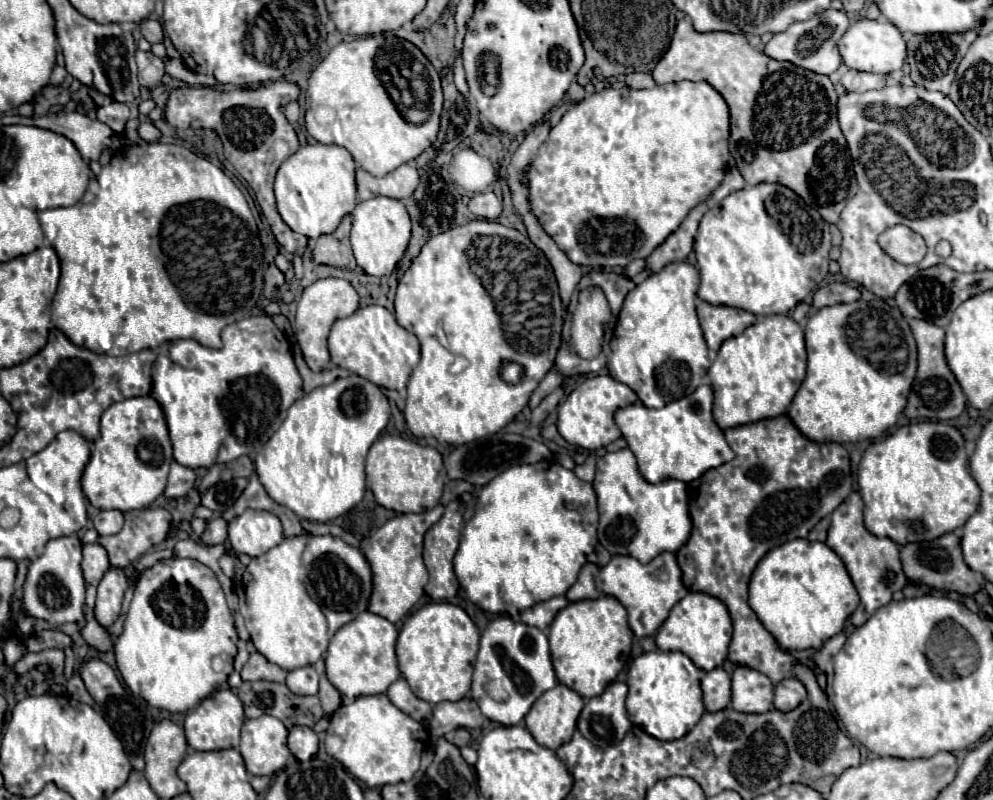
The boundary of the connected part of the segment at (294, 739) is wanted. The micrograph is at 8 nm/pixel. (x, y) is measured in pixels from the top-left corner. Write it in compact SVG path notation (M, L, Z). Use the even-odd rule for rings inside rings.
M293 726L289 730L289 750L297 760L311 760L317 754L317 734L307 726Z

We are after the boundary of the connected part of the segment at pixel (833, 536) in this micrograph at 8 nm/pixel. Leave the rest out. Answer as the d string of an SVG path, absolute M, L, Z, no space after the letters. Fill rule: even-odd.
M851 492L847 496L847 500L833 510L831 514L831 528L829 528L829 536L827 536L827 546L831 550L835 550L839 554L839 558L845 562L847 572L859 592L859 606L857 610L851 614L851 622L855 626L863 626L871 614L875 614L875 610L879 610L881 606L889 604L893 598L893 592L899 592L907 586L907 578L903 574L901 568L901 560L899 560L899 548L895 542L891 542L889 538L877 538L873 536L865 526L863 526L863 502L861 496L857 492Z

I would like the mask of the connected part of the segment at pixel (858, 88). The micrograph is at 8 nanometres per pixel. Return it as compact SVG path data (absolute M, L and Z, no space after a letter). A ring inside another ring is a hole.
M849 70L843 78L841 84L847 88L847 92L867 92L875 88L885 86L885 74L869 74L869 72L859 72L859 70Z

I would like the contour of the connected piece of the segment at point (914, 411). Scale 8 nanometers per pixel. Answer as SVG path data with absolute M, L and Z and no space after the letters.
M909 318L907 322L909 322L915 342L917 342L919 368L917 368L917 376L915 376L911 394L909 394L909 402L905 406L905 416L911 420L921 418L921 420L933 420L933 422L957 418L965 410L965 394L945 362L945 354L943 354L945 332L943 332L943 328L931 324L931 322L917 320L917 318Z

